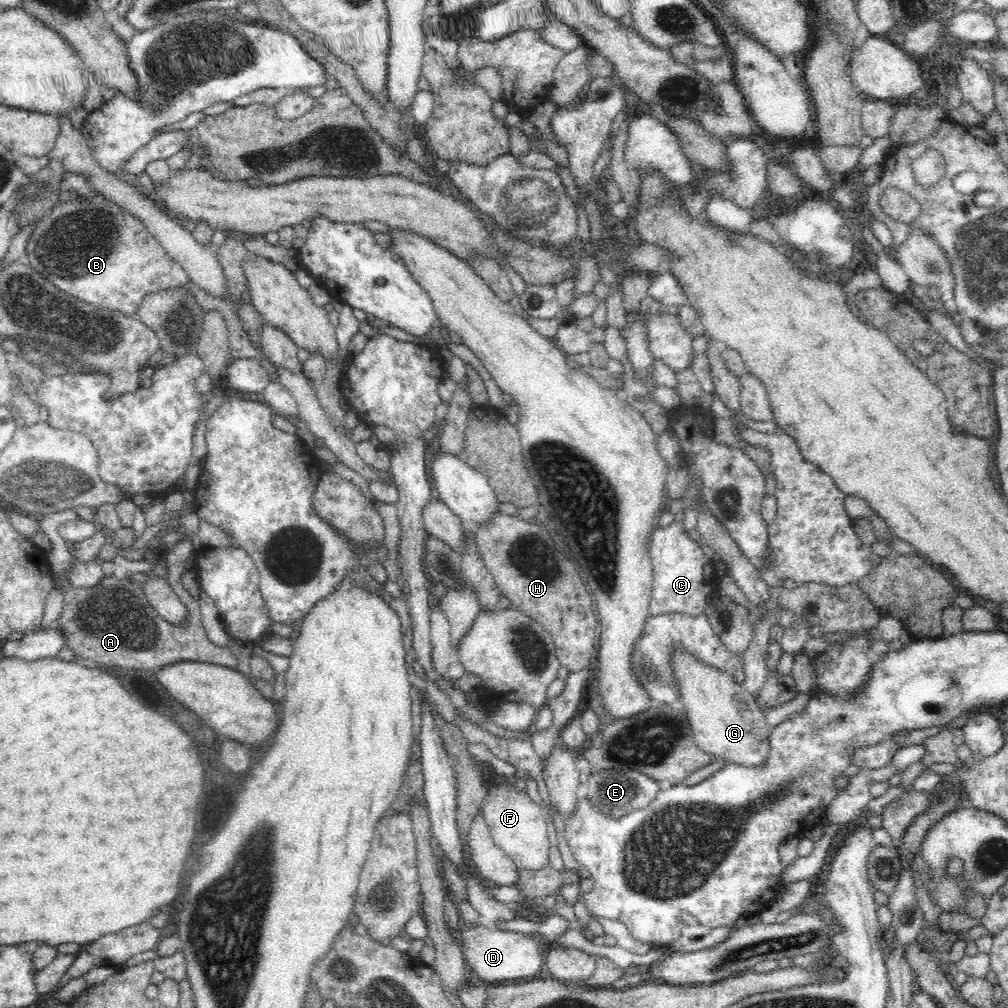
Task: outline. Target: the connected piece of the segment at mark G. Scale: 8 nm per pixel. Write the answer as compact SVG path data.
M684 648L672 652L671 671L679 686L679 706L685 710L696 746L700 750L720 757L726 763L745 767L760 766L770 752L766 710L730 674L700 663L700 659Z

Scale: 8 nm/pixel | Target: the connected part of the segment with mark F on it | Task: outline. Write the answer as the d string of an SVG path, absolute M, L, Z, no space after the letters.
M505 782L489 788L485 798L481 800L480 809L494 845L498 846L520 870L538 871L548 863L551 847L548 816L552 815L548 805L538 805L528 797L527 792L520 793L516 791L516 787Z

